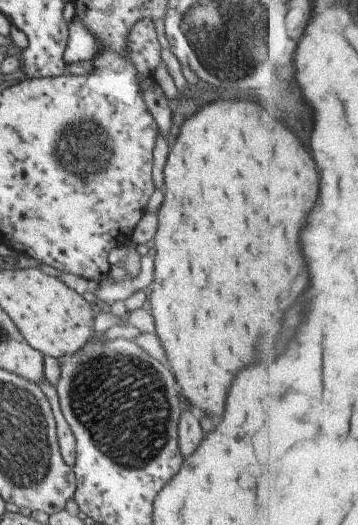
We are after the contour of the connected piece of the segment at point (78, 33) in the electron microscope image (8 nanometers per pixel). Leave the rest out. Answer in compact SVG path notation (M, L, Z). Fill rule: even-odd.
M79 19L68 22L68 45L63 55L66 65L79 61L90 61L100 51L100 42L84 27Z

